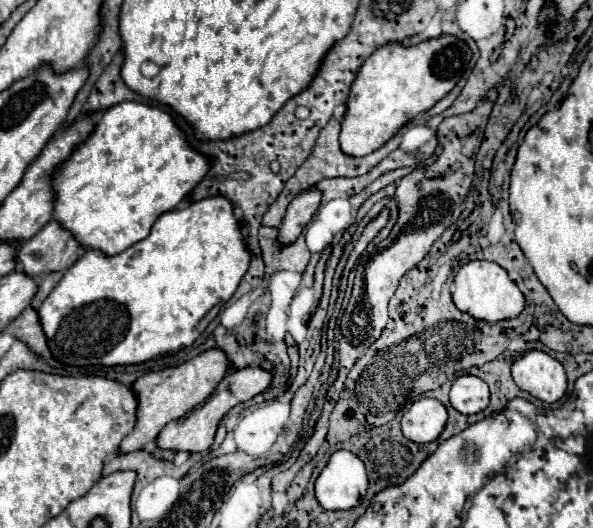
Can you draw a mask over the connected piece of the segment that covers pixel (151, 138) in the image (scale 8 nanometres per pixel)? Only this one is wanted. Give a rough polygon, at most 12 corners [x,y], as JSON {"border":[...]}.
{"border":[[103,112],[59,166],[53,218],[119,254],[207,160],[169,112]]}

